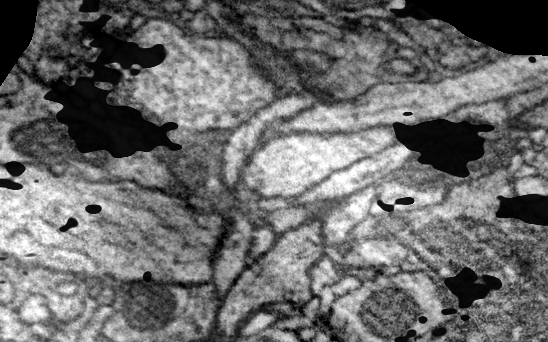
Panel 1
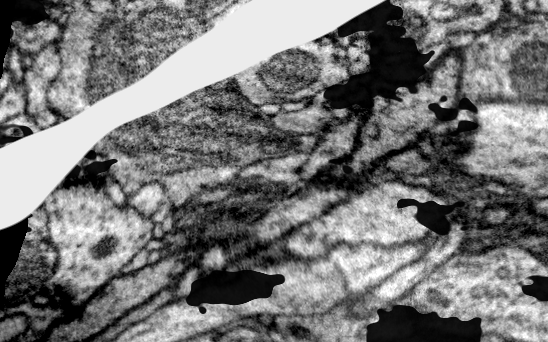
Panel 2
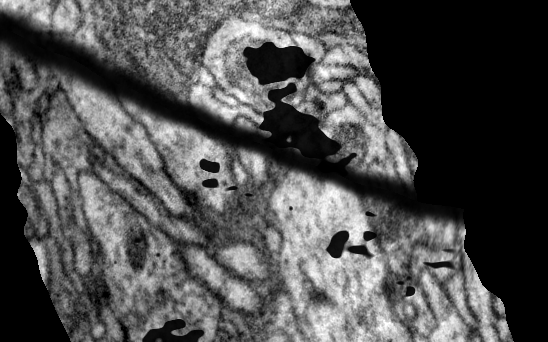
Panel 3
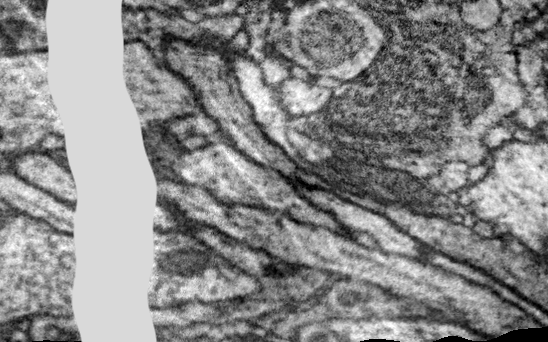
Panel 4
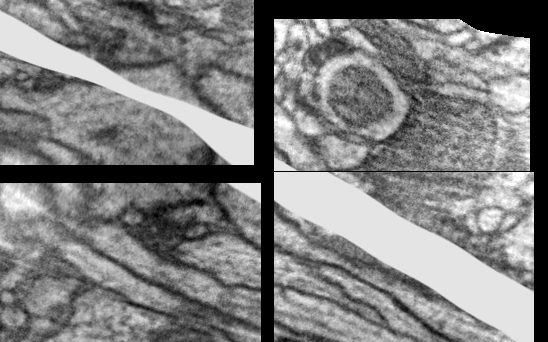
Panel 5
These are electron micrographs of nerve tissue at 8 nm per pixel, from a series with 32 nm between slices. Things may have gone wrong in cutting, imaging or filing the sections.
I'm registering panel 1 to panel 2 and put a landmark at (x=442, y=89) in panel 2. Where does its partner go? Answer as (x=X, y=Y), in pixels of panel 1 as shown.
(x=243, y=295)

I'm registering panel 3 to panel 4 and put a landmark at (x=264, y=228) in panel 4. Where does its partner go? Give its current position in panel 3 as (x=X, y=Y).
(x=130, y=145)

